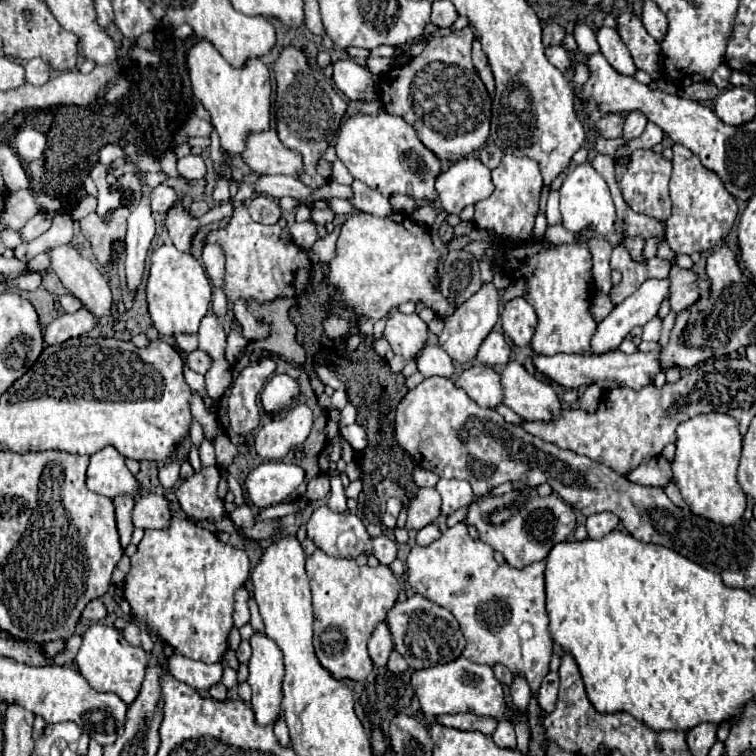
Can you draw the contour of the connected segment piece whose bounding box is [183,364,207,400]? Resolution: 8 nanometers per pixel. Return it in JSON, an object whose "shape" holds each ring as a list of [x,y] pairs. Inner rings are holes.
{"shape":[[[183,364],[183,376],[185,376],[185,382],[189,384],[189,388],[191,388],[195,394],[199,394],[199,396],[205,400],[205,398],[207,398],[207,390],[205,390],[203,374],[199,374],[199,372],[193,372],[191,368],[187,368],[187,366]]]}

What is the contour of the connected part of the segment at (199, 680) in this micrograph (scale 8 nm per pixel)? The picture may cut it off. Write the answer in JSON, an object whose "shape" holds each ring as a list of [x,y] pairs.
{"shape":[[[175,652],[169,658],[169,670],[179,682],[185,682],[197,690],[209,690],[213,684],[221,682],[221,676],[223,676],[223,664],[197,662],[197,660],[185,658],[179,652]]]}

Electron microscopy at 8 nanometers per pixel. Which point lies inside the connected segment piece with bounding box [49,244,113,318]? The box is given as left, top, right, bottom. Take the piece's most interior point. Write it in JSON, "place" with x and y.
{"place":[77,274]}

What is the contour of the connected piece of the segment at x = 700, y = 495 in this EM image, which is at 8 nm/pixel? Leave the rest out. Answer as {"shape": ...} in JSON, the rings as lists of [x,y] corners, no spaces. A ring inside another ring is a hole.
{"shape":[[[699,414],[679,424],[677,452],[673,458],[673,482],[679,486],[689,510],[697,516],[723,526],[733,526],[741,520],[747,496],[737,482],[737,466],[741,458],[741,434],[737,420],[727,414]]]}

